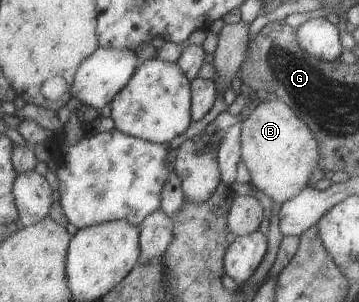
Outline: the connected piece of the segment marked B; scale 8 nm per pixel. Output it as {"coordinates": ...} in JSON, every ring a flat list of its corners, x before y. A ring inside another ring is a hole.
{"coordinates":[[259,97,258,106,242,123,241,160,248,168,251,183,276,203,283,204,308,187,320,161,320,149,308,125,277,97]]}

